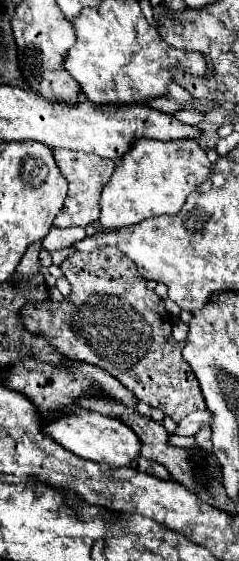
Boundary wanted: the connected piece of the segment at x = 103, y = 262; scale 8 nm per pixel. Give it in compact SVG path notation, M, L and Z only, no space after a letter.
M111 247L95 249L91 253L75 251L61 263L61 271L71 283L71 295L61 303L47 299L23 305L19 317L27 331L43 337L49 345L53 345L59 353L63 353L69 359L87 361L91 365L105 369L107 373L117 377L123 385L127 385L127 389L133 389L133 393L141 401L145 401L149 407L161 409L177 423L189 413L205 409L205 399L199 389L197 377L181 355L183 343L177 345L167 343L167 337L171 333L171 317L167 315L165 303L155 291L147 289L147 281L139 277L135 263L129 257L121 255L117 249Z

